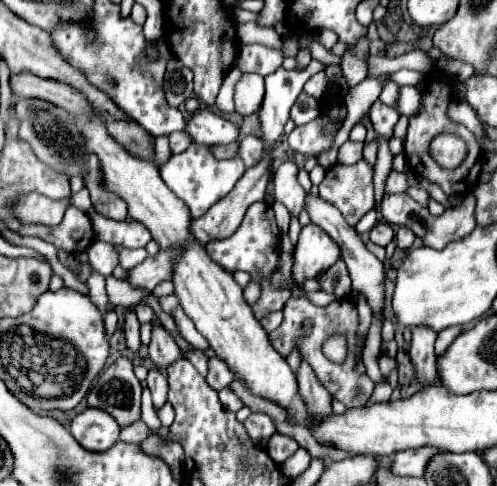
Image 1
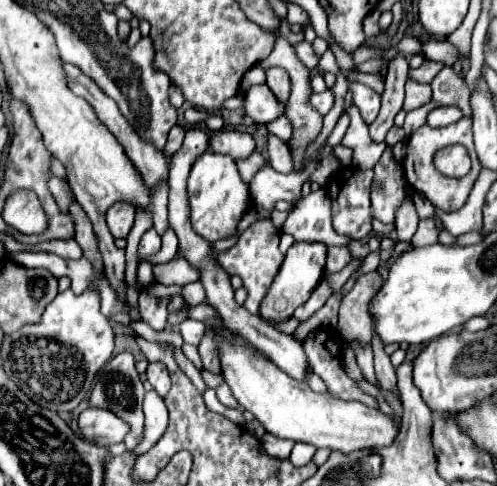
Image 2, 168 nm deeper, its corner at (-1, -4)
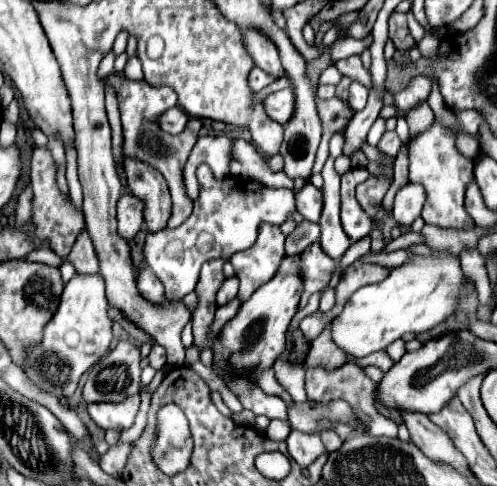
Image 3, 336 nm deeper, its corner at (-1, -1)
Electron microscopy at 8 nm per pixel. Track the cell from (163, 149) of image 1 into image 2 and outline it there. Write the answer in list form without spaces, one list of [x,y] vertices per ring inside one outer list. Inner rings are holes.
[[[164,179],[164,185],[158,185],[152,193],[152,219],[154,221],[154,229],[164,235],[164,231],[168,229],[168,181]]]

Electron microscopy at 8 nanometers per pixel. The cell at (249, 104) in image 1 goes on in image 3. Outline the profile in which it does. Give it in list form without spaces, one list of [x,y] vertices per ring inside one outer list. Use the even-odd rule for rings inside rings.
[[[286,88],[286,90],[280,90],[280,92],[274,92],[270,94],[266,100],[264,100],[264,108],[266,108],[266,114],[284,124],[288,122],[288,118],[292,118],[292,110],[294,110],[294,90],[292,88]]]

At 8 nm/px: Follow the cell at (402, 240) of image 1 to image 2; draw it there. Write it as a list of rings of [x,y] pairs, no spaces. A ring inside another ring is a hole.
[[[410,197],[404,199],[402,207],[398,209],[396,213],[396,233],[398,233],[398,241],[402,243],[410,243],[414,233],[416,233],[416,227],[418,227],[418,215],[416,215],[416,209],[414,209],[414,203]]]

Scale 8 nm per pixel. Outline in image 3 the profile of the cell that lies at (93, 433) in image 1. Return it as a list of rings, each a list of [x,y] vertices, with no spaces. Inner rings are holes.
[[[140,394],[132,398],[124,398],[124,402],[100,402],[100,404],[90,404],[88,412],[92,420],[102,428],[102,430],[126,430],[134,424],[134,418],[138,414],[140,406]]]

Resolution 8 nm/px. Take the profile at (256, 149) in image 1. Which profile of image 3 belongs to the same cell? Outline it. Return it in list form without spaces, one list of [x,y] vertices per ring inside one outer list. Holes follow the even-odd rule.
[[[306,184],[296,194],[296,208],[306,220],[318,222],[320,214],[322,214],[322,192],[318,188],[314,188],[312,184]]]

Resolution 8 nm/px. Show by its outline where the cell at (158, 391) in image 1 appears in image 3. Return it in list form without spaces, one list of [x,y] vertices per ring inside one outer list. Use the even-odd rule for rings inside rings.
[[[154,344],[152,350],[150,350],[150,366],[156,368],[156,370],[166,366],[166,350],[162,346],[158,346],[158,344]]]

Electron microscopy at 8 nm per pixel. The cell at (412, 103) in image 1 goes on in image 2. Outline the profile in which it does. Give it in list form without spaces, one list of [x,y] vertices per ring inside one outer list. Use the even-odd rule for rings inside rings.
[[[436,107],[428,113],[426,125],[430,125],[430,127],[448,127],[448,125],[460,121],[460,117],[462,117],[462,111],[458,107]]]

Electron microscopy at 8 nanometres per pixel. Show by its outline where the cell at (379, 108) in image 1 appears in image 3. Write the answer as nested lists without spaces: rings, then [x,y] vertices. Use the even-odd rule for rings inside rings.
[[[352,82],[348,88],[348,104],[354,110],[362,110],[366,106],[366,100],[368,100],[368,88],[358,82]]]

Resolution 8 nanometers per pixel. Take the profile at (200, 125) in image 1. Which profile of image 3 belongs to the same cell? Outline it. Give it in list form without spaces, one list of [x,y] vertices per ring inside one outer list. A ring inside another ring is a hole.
[[[232,140],[232,150],[234,150],[234,158],[230,164],[232,176],[262,182],[264,186],[272,186],[272,188],[282,188],[282,186],[292,188],[292,180],[288,180],[284,172],[268,170],[266,158],[250,142]]]

